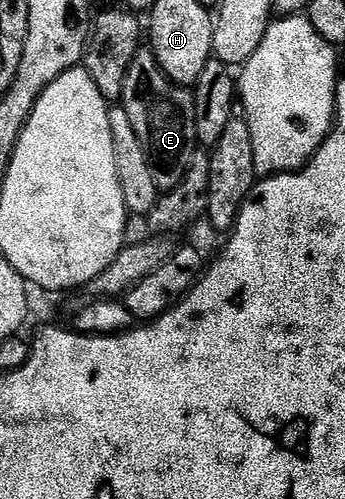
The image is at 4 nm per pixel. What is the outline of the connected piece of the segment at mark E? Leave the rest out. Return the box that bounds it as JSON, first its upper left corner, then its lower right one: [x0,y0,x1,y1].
[122,48,198,192]

